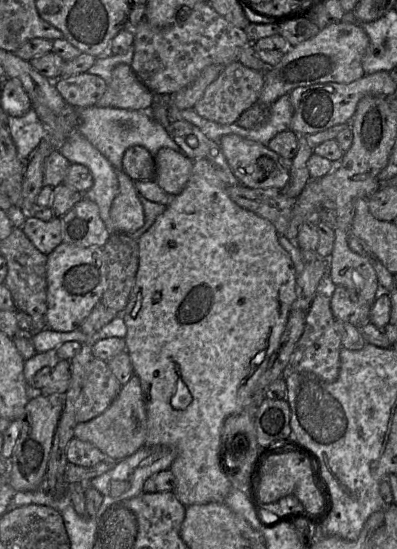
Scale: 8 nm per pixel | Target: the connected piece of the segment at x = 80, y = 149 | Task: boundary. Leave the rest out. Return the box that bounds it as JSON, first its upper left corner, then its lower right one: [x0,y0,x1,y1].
[57,129,119,235]

